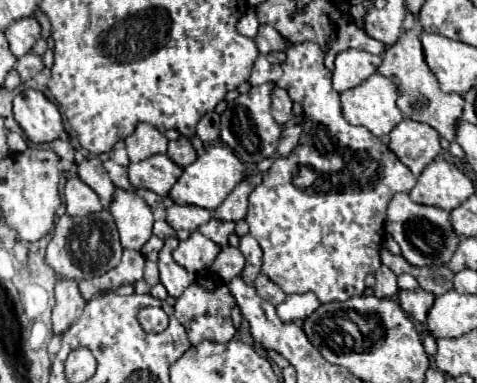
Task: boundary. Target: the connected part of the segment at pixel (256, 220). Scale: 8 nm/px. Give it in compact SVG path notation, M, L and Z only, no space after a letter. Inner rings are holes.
M304 41L290 45L286 51L286 61L280 65L272 65L262 53L254 63L250 85L276 83L278 87L286 89L290 97L292 91L302 91L300 105L306 119L302 125L300 143L292 155L274 161L272 167L262 175L262 183L250 193L246 223L250 235L262 247L262 275L276 283L284 293L312 291L320 303L330 303L362 295L366 275L374 273L382 265L380 249L384 235L384 211L394 193L408 193L412 189L416 177L406 165L400 163L388 145L384 145L368 129L354 127L344 119L340 95L332 89L332 73L326 69L324 57L326 53L320 49L320 45Z

